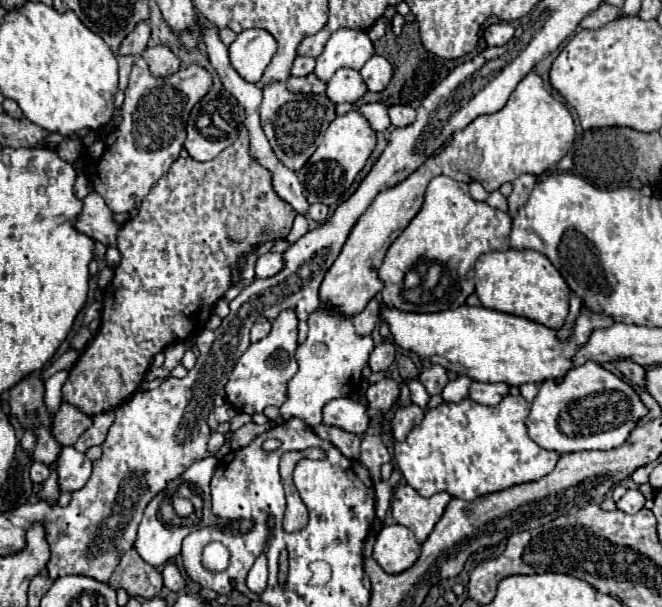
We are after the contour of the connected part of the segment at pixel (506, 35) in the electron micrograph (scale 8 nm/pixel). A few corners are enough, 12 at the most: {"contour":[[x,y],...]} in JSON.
{"contour":[[506,21],[486,29],[488,47],[504,45],[514,37],[514,25]]}

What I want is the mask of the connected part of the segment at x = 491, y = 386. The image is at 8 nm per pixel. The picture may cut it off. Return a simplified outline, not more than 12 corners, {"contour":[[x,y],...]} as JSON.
{"contour":[[472,381],[468,397],[496,405],[508,395],[504,383]]}

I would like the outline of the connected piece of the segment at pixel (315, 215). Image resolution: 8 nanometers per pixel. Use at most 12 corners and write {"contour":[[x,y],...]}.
{"contour":[[322,203],[310,205],[310,217],[316,223],[328,219],[330,209]]}

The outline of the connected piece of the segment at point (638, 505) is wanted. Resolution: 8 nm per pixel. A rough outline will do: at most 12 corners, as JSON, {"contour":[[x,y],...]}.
{"contour":[[628,489],[616,505],[624,513],[638,513],[644,507],[644,495]]}

